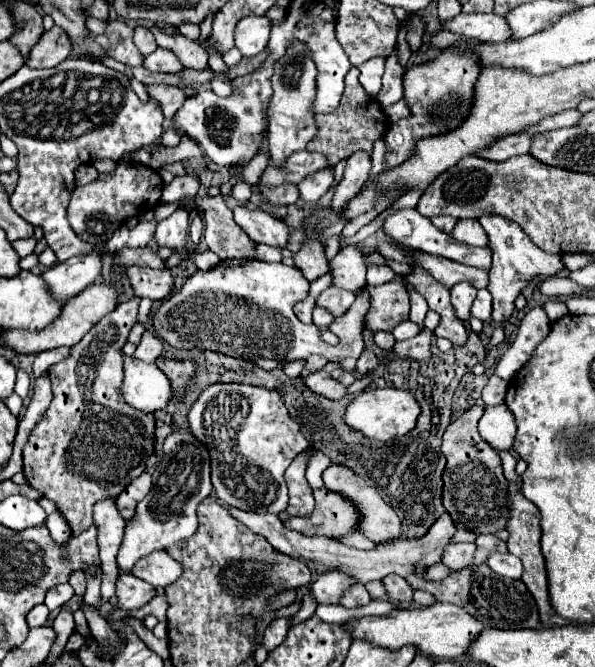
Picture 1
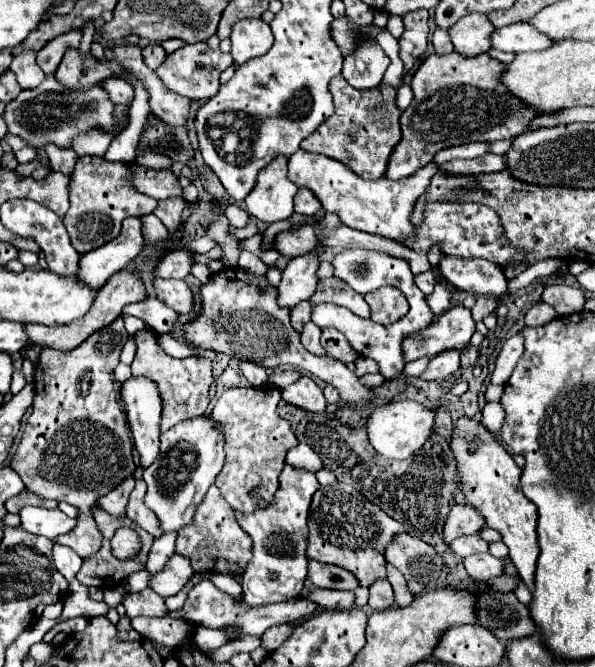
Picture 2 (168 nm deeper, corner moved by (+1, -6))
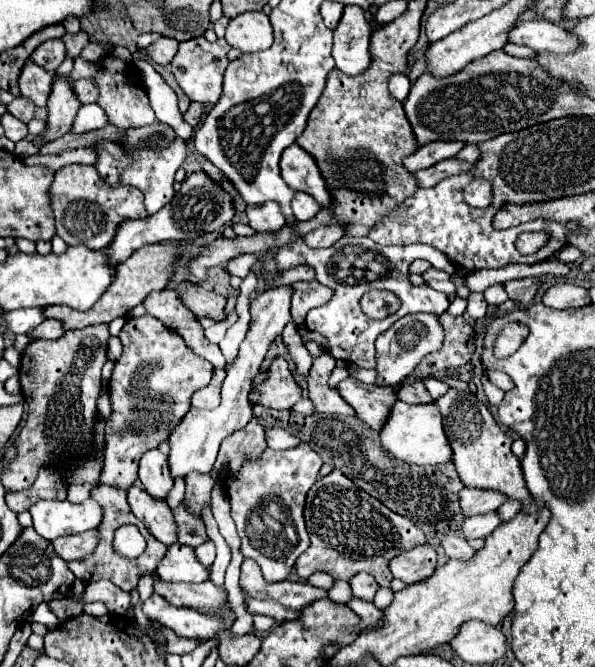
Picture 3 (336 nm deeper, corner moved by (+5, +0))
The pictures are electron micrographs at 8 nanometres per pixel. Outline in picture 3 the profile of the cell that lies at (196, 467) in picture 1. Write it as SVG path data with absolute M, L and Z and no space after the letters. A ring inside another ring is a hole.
M278 287L278 289L268 289L260 293L252 303L250 303L250 327L246 333L246 339L240 345L238 357L226 371L226 379L222 385L222 403L212 409L190 409L188 415L182 419L182 423L174 429L174 433L168 439L170 445L170 471L172 477L186 477L190 471L200 471L200 473L210 473L212 465L218 455L218 447L222 439L232 435L234 431L246 427L246 423L252 419L252 405L248 401L248 393L252 389L252 379L258 375L262 361L266 357L268 345L282 335L282 329L290 321L290 297L292 297L292 287Z

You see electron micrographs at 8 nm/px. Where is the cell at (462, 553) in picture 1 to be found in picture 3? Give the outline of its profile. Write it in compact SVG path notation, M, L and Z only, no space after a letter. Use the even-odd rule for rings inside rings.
M498 513L474 515L474 517L470 517L470 519L464 521L462 535L466 539L486 539L500 523L502 523L502 519L498 519Z

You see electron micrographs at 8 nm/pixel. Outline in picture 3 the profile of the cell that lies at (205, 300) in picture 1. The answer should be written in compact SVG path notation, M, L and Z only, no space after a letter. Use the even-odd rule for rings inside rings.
M348 377L338 385L338 391L364 423L378 433L382 431L382 423L386 423L386 415L396 403L396 391L392 387L366 385Z

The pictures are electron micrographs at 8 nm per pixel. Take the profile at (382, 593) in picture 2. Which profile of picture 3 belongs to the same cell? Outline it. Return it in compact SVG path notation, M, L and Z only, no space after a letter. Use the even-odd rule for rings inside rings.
M358 573L348 583L350 583L350 589L352 589L352 595L360 597L364 601L372 601L376 591L378 591L378 583L370 573Z

